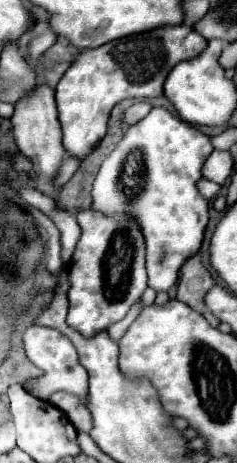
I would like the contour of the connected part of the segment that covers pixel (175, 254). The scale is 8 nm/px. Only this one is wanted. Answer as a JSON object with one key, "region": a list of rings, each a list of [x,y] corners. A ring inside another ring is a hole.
{"region":[[[154,107],[144,119],[130,125],[116,145],[116,149],[104,159],[94,185],[104,185],[104,189],[92,189],[92,209],[102,215],[124,213],[132,215],[140,223],[140,231],[146,241],[146,269],[148,285],[156,291],[168,291],[178,281],[180,265],[194,255],[204,239],[204,229],[208,225],[208,201],[200,195],[196,183],[202,179],[202,165],[214,151],[210,137],[204,135],[190,123],[176,119],[168,109]]]}

